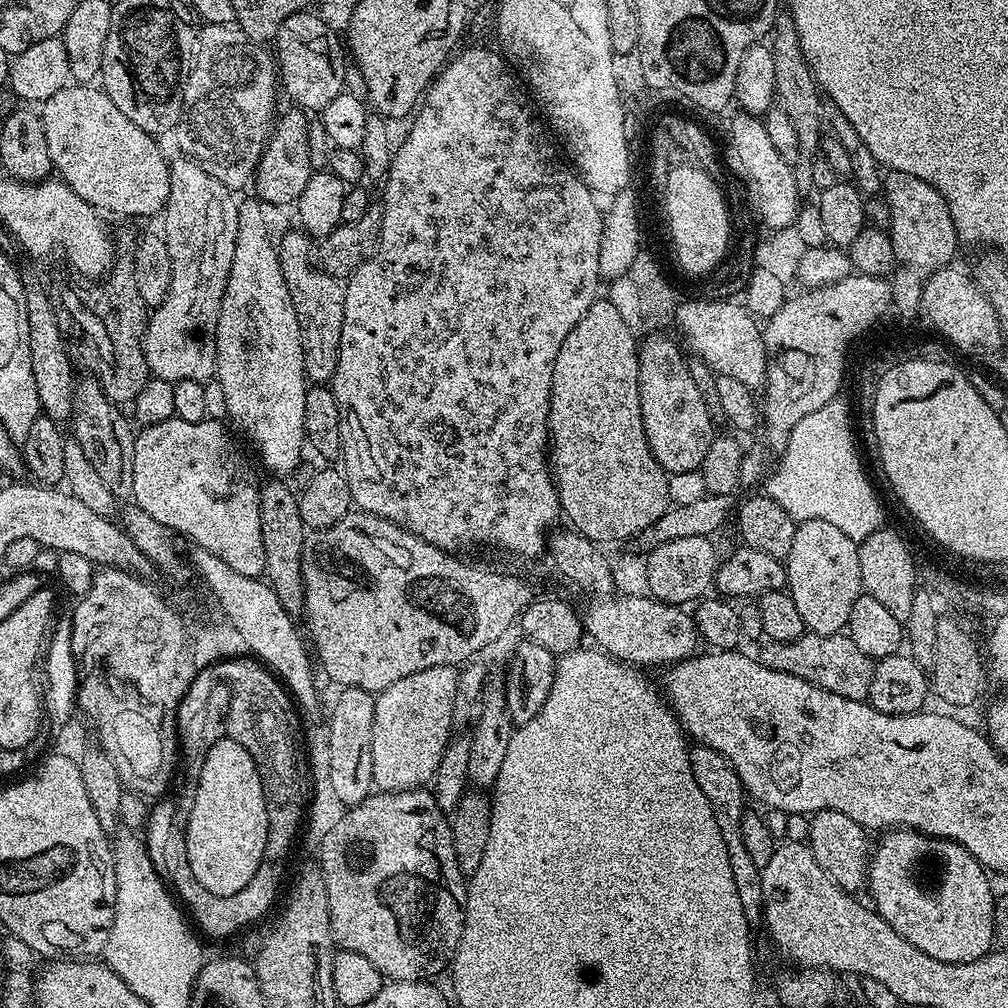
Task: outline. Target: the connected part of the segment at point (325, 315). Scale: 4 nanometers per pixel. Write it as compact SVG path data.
M295 230L278 240L276 249L282 278L289 291L290 302L297 316L304 375L312 382L331 381L336 369L336 347L340 345L342 314L344 313L344 284L337 277L316 267L310 253L314 244L307 232Z

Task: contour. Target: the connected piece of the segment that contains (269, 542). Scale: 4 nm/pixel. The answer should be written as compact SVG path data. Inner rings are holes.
M270 478L264 485L259 485L257 495L258 522L262 536L262 554L264 555L264 571L263 579L272 588L274 594L278 598L280 605L284 607L285 612L289 614L299 613L304 601L304 583L300 574L300 555L302 554L302 546L304 545L304 537L306 529L304 523L300 521L298 514L298 506L296 505L296 497L293 489L288 489L283 484L283 479Z

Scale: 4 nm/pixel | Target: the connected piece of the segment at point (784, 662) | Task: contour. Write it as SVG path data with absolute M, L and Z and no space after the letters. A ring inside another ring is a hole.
M805 631L804 635L795 640L772 642L767 646L768 653L762 656L762 660L768 667L786 674L794 674L794 678L802 678L822 690L842 694L851 700L865 699L874 664L869 656L858 650L858 646L854 646L854 642L850 642L846 634Z

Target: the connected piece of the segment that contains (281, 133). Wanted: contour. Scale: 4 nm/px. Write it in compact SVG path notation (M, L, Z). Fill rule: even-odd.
M291 111L279 113L278 119L273 123L268 138L264 142L260 160L256 163L254 173L256 191L254 192L268 206L269 204L295 205L314 171L310 166L310 150L306 150L309 117L303 111Z

